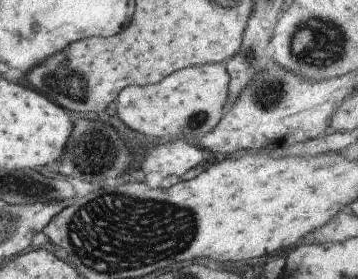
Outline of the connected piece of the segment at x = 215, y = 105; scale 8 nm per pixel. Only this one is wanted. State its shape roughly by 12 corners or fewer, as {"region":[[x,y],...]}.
{"region":[[224,63],[119,91],[116,116],[155,139],[195,139],[227,105]]}

